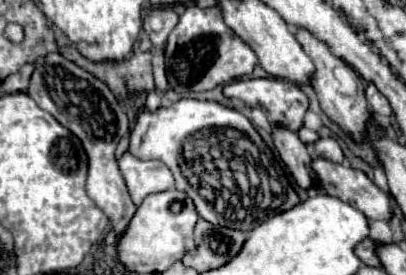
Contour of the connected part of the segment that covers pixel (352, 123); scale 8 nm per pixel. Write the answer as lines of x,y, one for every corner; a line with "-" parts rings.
297,27
295,29
295,39
301,43
303,51
311,57
313,65
315,65
315,71
311,75
311,85
317,93
317,99
321,103
321,109
343,129
347,131
349,135
353,135
355,139
363,139
367,137
365,133
365,123
367,119
371,117
371,111
367,107
367,101
365,101
365,93
363,93
363,79
357,77
357,73
339,57
335,57
331,53
331,49
319,41
317,37
313,37
313,33
309,33
307,29
303,27

